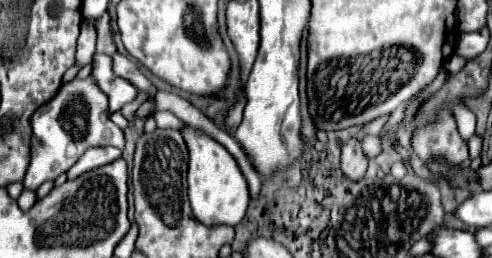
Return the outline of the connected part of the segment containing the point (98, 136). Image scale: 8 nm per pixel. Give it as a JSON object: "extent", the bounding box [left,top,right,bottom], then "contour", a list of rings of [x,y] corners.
{"extent":[22,77,124,191],"contour":[[[74,77],[72,81],[62,83],[58,93],[32,115],[32,159],[22,179],[24,187],[36,191],[44,181],[54,181],[60,173],[68,171],[86,149],[94,145],[112,145],[124,149],[124,131],[110,121],[108,97],[104,91],[100,91],[96,81],[92,77]]]}

